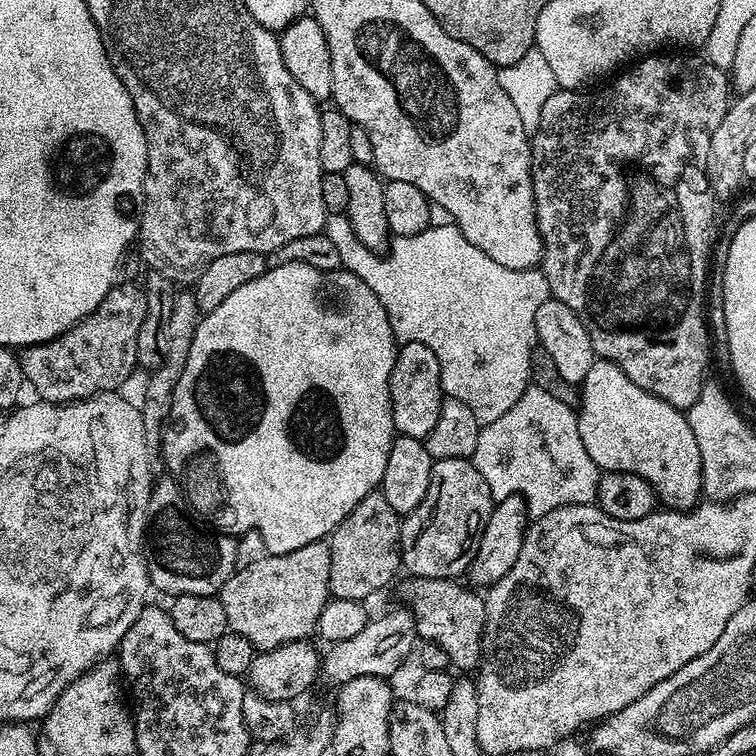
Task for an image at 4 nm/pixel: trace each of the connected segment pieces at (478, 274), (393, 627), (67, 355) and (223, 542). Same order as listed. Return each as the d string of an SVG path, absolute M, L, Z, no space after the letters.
M344 214L329 215L323 235L334 242L344 271L362 278L362 282L378 294L378 302L382 302L390 318L397 341L422 342L422 346L430 346L442 370L445 396L466 402L474 418L478 418L483 426L494 422L494 418L502 418L502 414L506 414L506 410L510 410L530 386L532 353L538 344L536 315L538 306L550 298L548 283L543 274L521 274L506 266L498 266L498 262L482 254L478 246L467 243L455 224L438 224L422 230L422 234L395 237L383 254L358 242Z
M399 606L393 612L385 616L369 619L368 625L362 630L362 634L354 634L346 642L338 642L331 645L322 656L320 665L320 676L328 684L339 686L350 682L354 678L363 676L379 676L381 678L392 678L392 675L404 664L408 655L413 655L418 644L416 634L416 623L412 613L407 607Z
M117 283L108 291L106 298L85 320L80 320L73 328L44 344L31 344L19 353L20 369L24 371L27 387L37 392L41 401L49 404L66 404L77 400L87 400L89 396L98 396L101 392L116 392L119 384L128 380L132 371L137 371L136 339L146 314L146 298L143 287L136 284Z
M164 508L155 516L156 513L144 538L144 560L148 564L151 587L169 592L172 598L186 594L217 595L238 567L237 541L219 530L199 528L191 515L183 516L176 508Z

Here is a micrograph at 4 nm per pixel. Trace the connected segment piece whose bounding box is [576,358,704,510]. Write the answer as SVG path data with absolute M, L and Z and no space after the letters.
M599 358L590 366L579 390L578 434L582 438L582 446L586 446L586 454L594 458L597 468L604 472L633 472L638 474L638 478L646 478L665 509L691 510L701 503L704 491L702 454L698 454L694 430L690 430L688 417L681 409L662 402L662 398L642 390L642 386L634 386L617 364Z

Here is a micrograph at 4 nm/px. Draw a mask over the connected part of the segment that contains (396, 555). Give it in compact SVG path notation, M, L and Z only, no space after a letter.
M377 490L362 498L350 514L336 529L332 531L330 537L330 582L328 591L338 600L358 600L367 601L367 596L372 596L375 592L380 592L396 576L396 571L401 571L400 562L400 526L402 517L386 502L383 492Z

